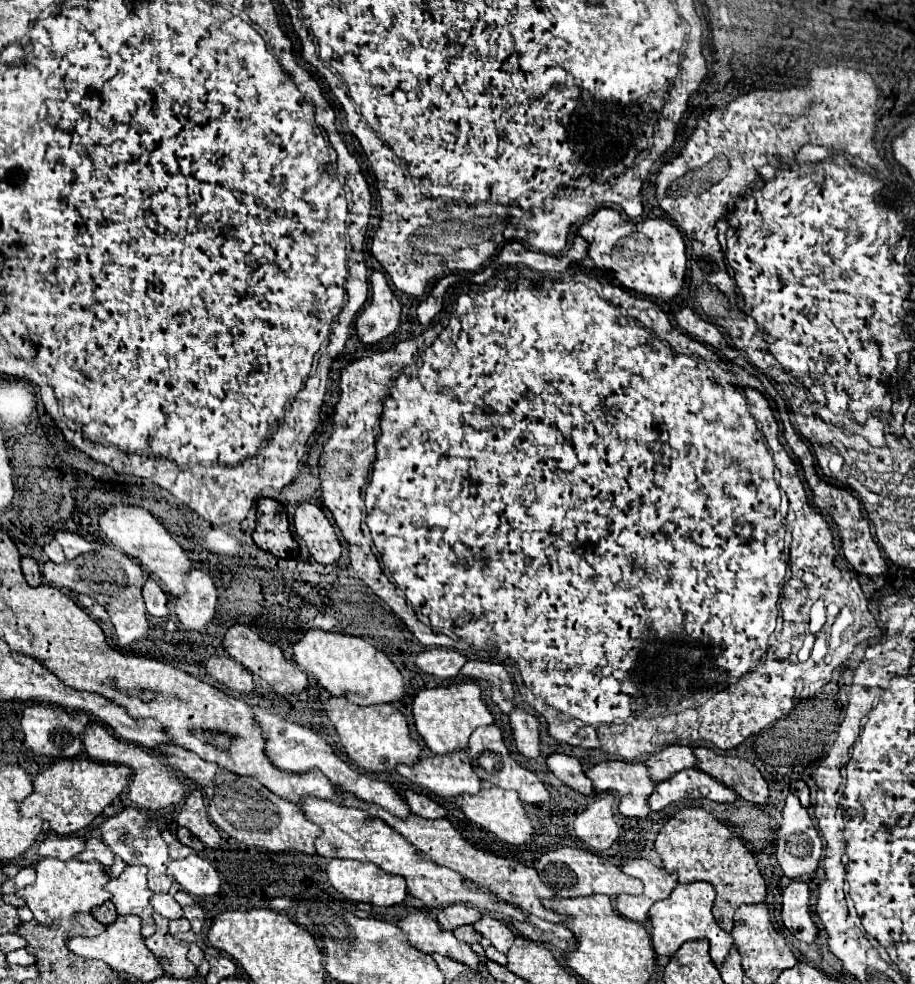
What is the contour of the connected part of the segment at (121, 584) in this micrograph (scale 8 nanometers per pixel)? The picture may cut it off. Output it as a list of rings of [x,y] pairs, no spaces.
[[[106,546],[106,548],[100,548],[86,556],[76,556],[74,560],[64,560],[62,564],[46,562],[42,566],[42,574],[56,588],[86,594],[86,596],[98,600],[110,614],[110,622],[114,624],[120,646],[128,646],[136,640],[142,640],[148,634],[148,616],[146,616],[144,600],[142,600],[142,586],[144,586],[146,578],[142,574],[142,568],[134,560],[124,556],[120,550]]]

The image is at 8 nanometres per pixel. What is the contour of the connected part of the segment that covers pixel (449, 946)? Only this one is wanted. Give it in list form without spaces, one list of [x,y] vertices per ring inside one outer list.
[[[412,912],[406,918],[398,922],[398,926],[408,934],[408,940],[414,948],[418,948],[424,954],[442,954],[448,958],[454,958],[462,964],[468,964],[476,968],[480,964],[478,956],[470,950],[468,944],[456,940],[452,932],[446,932],[440,928],[440,924],[420,912]]]

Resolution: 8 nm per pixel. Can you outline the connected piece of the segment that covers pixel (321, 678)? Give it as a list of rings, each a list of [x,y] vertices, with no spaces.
[[[308,628],[292,646],[292,658],[300,670],[312,674],[318,684],[332,696],[344,696],[354,704],[386,704],[398,702],[404,696],[404,682],[398,668],[384,652],[372,650],[372,644],[358,636],[344,636]]]

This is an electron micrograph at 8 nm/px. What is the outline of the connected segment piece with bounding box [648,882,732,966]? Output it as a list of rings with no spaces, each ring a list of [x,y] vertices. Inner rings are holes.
[[[690,882],[690,884],[678,884],[672,894],[660,902],[656,902],[648,918],[652,922],[652,946],[656,954],[660,956],[674,956],[676,950],[688,942],[698,938],[708,938],[710,942],[710,956],[716,966],[722,964],[722,960],[728,956],[728,950],[732,948],[732,936],[726,934],[712,916],[712,902],[714,902],[714,888],[708,882]]]

